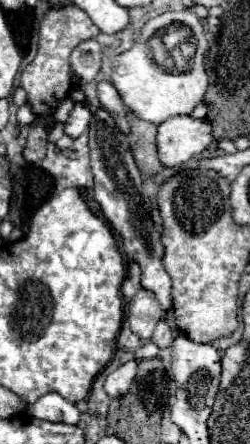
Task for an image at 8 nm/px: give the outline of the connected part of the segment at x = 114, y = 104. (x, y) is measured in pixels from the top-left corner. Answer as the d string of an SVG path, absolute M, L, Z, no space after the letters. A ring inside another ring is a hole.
M100 81L98 83L98 101L116 119L118 127L124 133L128 133L128 121L120 121L120 119L126 119L126 107L124 107L116 87L110 81Z

